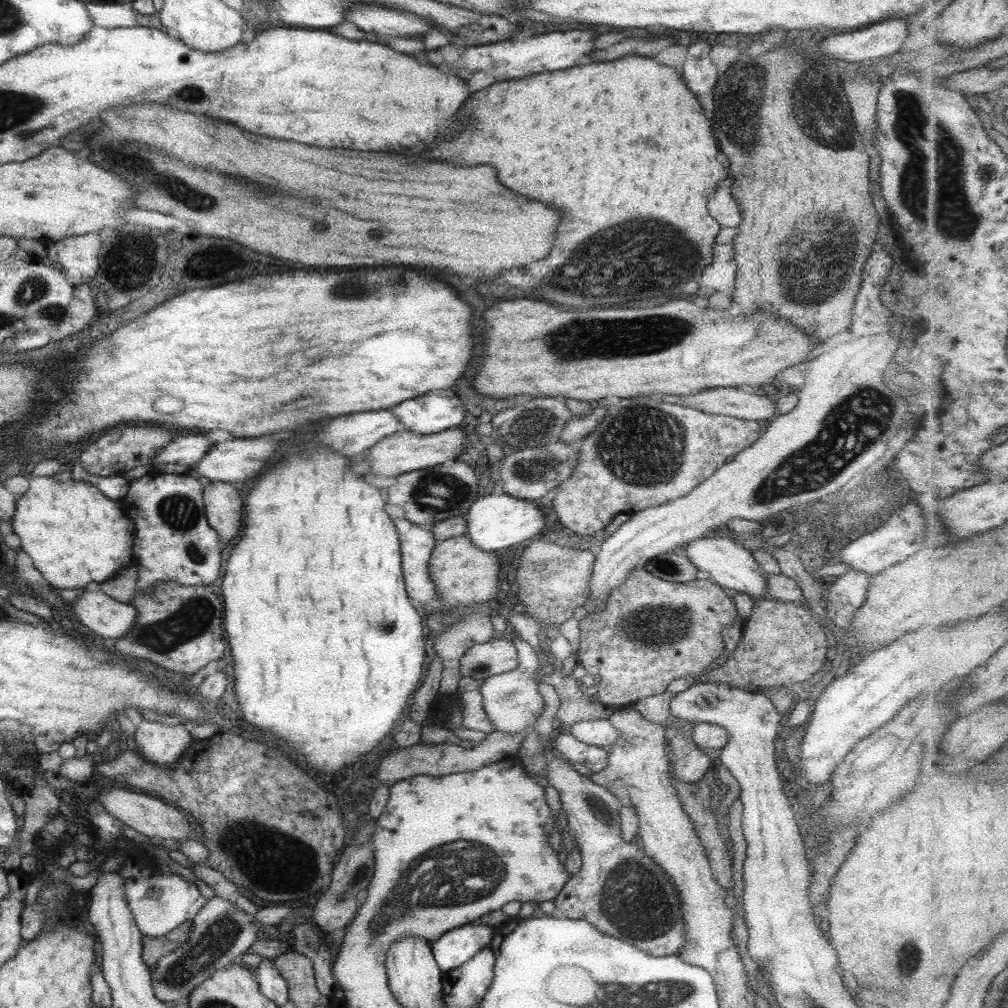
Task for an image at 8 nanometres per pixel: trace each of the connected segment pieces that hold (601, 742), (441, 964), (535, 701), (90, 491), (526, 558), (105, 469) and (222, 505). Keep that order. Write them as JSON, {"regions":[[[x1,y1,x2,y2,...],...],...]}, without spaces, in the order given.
{"regions":[[[607,718,583,720,570,725,569,733,579,742,602,748,611,748,611,742,617,740,617,729]],[[478,922,448,930,430,946,435,964,442,972,453,970,487,948,491,943,491,936,491,927]],[[517,636,512,638,511,642,515,645,518,658,517,666,509,672,501,672,501,674,485,678,479,687,483,712,495,726,495,730,505,733,521,732,523,728,527,728,533,720,536,720,537,714,541,712,541,707,544,704,537,690,538,674,535,673,539,666,537,652,531,644]],[[30,476,28,481,28,489,23,495,21,495,15,502,15,512,11,518,12,532,19,537,19,547,23,550,29,558,32,560,32,565,41,576,48,582,49,586,53,589,69,589,82,588,89,582,103,582,107,578,111,578,119,568,127,568,129,564,134,563,133,558,133,542,134,542,134,524,123,512,121,512,121,506,117,502,111,502,107,500,105,496,101,496,101,492,96,486,90,485,87,482,81,482,81,480,71,480,71,478,65,480,65,482,57,482,52,476]],[[528,541,515,568,514,585,518,588,512,601,525,606,529,616,539,622,541,627,561,624,569,619,575,608,585,605,587,581,591,578,593,550,577,550,549,542]],[[125,426,125,428,111,428,105,436,93,438,95,444,81,452,79,464,86,474,92,476,122,476,123,473,142,465,151,465,155,453,165,447,175,437,174,432,157,426,157,428,139,428,139,426]],[[211,481,203,489,204,515,209,527,217,533,220,544,226,544,241,530,243,502,235,488,221,481]]]}

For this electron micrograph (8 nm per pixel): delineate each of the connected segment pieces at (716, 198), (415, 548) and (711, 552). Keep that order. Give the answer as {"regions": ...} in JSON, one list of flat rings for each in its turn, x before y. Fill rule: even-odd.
{"regions":[[[729,174,725,179,717,183,717,189,709,194,707,210,709,216,725,228,735,228,741,222,741,211,737,201,731,195,730,186,732,178]],[[404,518,393,519,399,554,401,555,401,572,407,596,417,602,435,600,435,585,427,571,429,554,436,545,433,533,428,527,417,526]],[[699,536,687,544,683,544,685,557,691,561,695,569,707,572,708,579,722,588,736,590,738,593,755,598,766,597,765,594,765,574,752,557,752,551,747,550,741,545,727,537]]]}

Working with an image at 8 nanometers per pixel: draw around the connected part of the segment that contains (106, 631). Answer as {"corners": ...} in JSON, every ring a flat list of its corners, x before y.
{"corners":[[83,592,68,608,91,632,109,640,121,638,133,624,136,612,127,604,109,598,103,592]]}

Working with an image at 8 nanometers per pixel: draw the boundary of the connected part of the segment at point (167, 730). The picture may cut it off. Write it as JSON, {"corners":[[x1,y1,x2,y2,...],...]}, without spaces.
{"corners":[[143,718,133,736,135,749,141,758,167,768,169,764,175,764,177,756,181,756,181,752,191,744,190,733,181,724,168,726,149,722,147,718]]}

